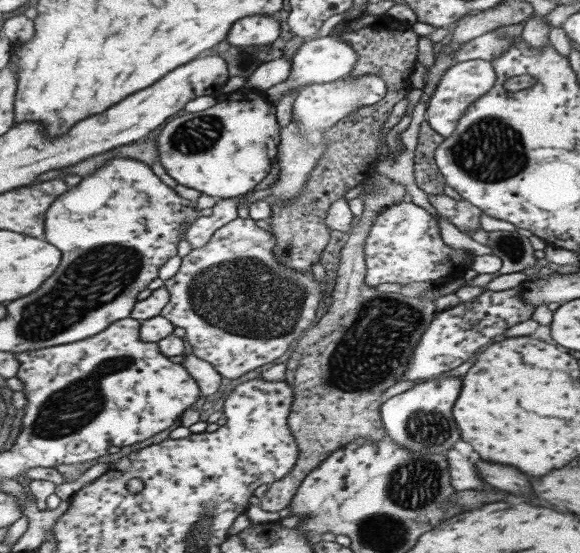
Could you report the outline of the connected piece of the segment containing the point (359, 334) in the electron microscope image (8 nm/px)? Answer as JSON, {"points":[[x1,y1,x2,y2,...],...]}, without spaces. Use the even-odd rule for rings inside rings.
{"points":[[374,173,369,180,378,190,375,195,362,196,363,209,359,221,352,227,348,239,339,251,340,257,334,274,333,287,327,300,327,309,312,328,299,336,295,342,296,348,285,362,284,381,291,386,293,392,287,425,298,445,299,456,292,470,286,476,271,482,270,488,259,499,260,508,265,512,278,513,289,506,303,478,337,448,357,438,376,442,385,435,379,415,380,395,386,388,399,382,398,378,405,374,402,368,406,368,409,364,413,348,436,314,432,299,384,297,374,289,374,286,364,283,363,240,368,234,369,226,380,211,402,201,402,196,405,194,403,184,393,182,385,176]]}

